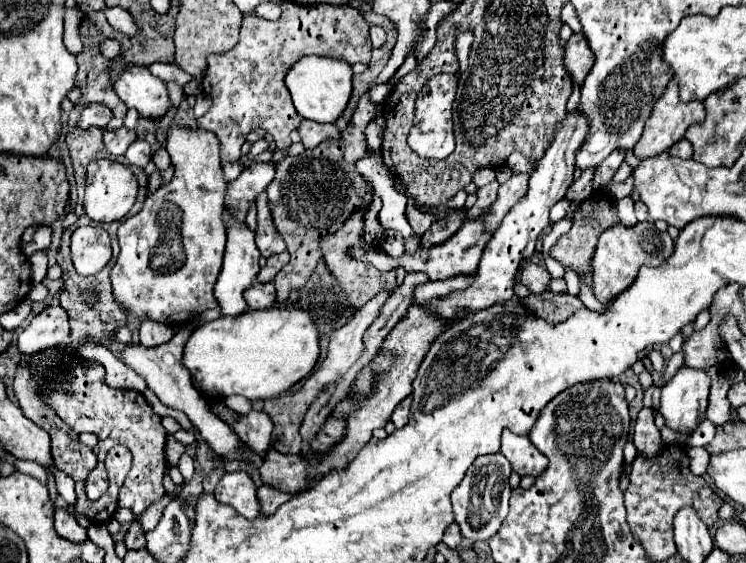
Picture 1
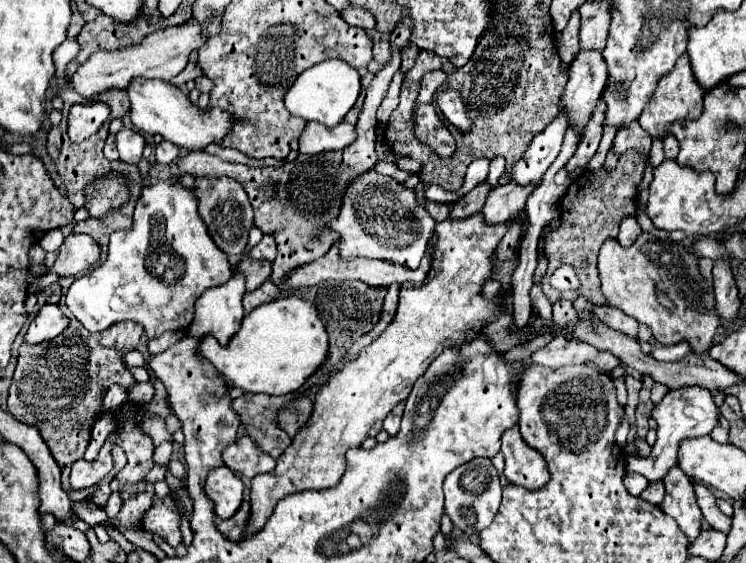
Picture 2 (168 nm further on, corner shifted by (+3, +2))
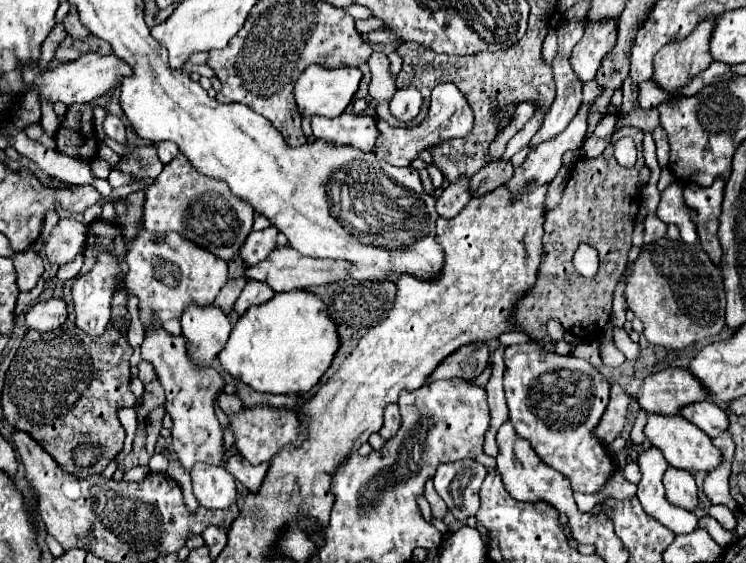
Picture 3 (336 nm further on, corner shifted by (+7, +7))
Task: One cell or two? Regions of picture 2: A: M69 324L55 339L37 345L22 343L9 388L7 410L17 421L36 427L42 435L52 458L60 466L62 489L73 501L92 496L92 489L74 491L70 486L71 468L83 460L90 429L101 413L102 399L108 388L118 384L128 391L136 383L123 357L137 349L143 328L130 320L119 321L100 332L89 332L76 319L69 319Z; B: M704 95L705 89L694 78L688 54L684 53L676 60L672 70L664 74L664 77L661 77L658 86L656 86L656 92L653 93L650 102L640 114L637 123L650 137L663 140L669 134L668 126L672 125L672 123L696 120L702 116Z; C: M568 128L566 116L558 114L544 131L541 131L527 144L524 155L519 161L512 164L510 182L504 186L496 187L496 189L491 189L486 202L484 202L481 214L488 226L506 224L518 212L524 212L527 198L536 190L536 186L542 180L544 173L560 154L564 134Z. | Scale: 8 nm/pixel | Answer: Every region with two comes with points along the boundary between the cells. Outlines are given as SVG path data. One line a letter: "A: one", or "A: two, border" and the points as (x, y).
A: one
B: one
C: two, border (510, 180), (521, 186), (527, 184), (536, 185)

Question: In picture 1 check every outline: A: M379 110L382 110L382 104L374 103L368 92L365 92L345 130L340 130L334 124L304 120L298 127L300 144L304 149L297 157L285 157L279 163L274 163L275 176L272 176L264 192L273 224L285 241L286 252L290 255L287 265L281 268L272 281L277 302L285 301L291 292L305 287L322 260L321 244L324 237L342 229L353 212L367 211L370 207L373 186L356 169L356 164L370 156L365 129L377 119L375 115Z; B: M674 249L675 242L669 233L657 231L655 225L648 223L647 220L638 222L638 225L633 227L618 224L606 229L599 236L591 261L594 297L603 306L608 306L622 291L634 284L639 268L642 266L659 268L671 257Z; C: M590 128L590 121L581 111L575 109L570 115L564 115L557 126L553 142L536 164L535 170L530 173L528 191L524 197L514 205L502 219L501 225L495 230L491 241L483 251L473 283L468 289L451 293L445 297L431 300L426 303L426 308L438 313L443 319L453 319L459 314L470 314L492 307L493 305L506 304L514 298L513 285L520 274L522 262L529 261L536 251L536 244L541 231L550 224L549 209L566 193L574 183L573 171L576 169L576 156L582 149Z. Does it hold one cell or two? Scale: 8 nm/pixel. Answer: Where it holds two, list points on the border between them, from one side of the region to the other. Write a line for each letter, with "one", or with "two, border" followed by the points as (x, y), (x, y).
A: two, border (342, 130), (341, 135), (337, 139), (326, 139), (312, 148), (303, 149)
B: one
C: one

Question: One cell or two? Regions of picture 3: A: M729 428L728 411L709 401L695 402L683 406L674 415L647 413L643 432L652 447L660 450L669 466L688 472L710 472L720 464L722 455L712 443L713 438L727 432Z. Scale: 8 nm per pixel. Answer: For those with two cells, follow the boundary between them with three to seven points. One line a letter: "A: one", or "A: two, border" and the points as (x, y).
A: two, border (678, 413), (697, 425), (711, 439)

